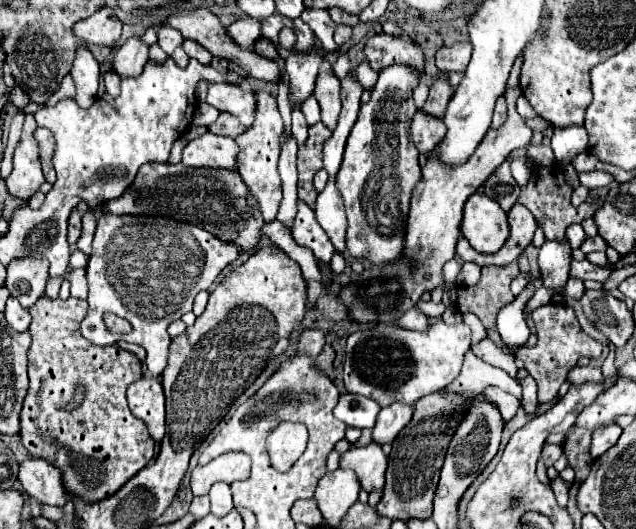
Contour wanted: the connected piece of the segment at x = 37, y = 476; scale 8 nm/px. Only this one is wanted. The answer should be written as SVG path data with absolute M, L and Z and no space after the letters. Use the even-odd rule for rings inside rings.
M26 456L20 462L18 480L28 496L34 496L38 502L56 504L62 506L66 500L70 500L68 492L62 486L60 470L54 468L46 460L38 460L36 456Z

